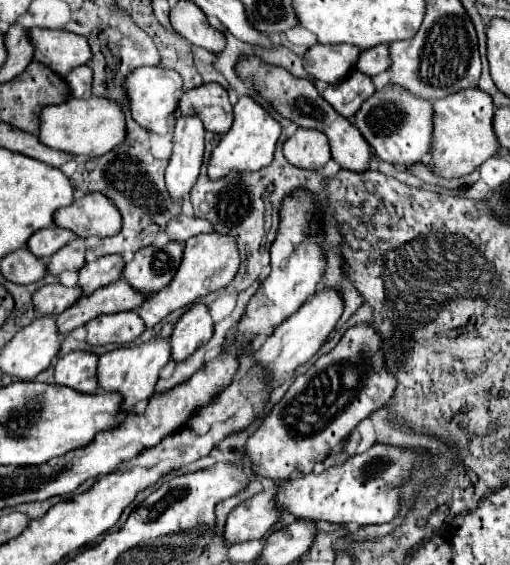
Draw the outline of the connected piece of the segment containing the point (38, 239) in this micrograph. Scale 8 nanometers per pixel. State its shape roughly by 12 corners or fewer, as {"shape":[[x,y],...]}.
{"shape":[[41,229],[27,249],[47,261],[75,237],[67,229]]}

